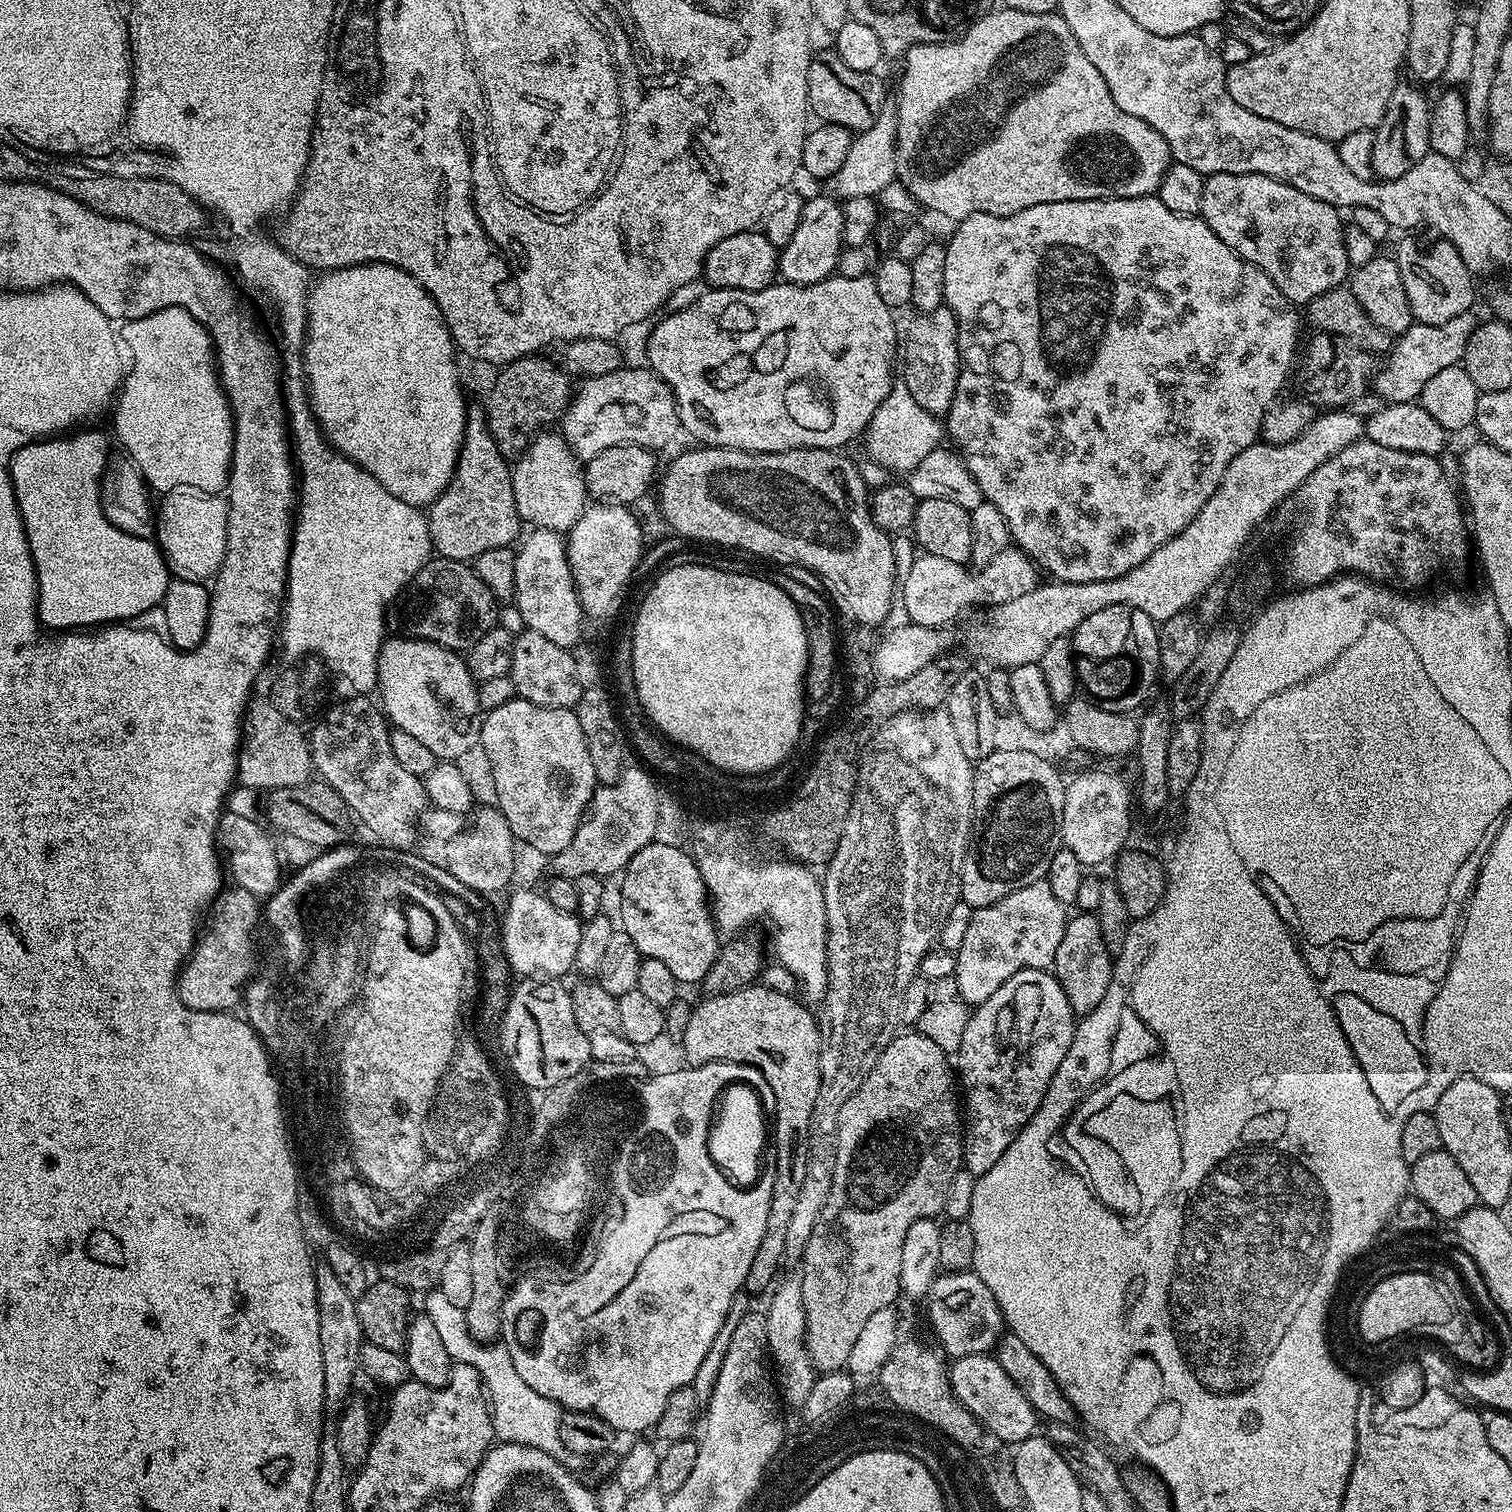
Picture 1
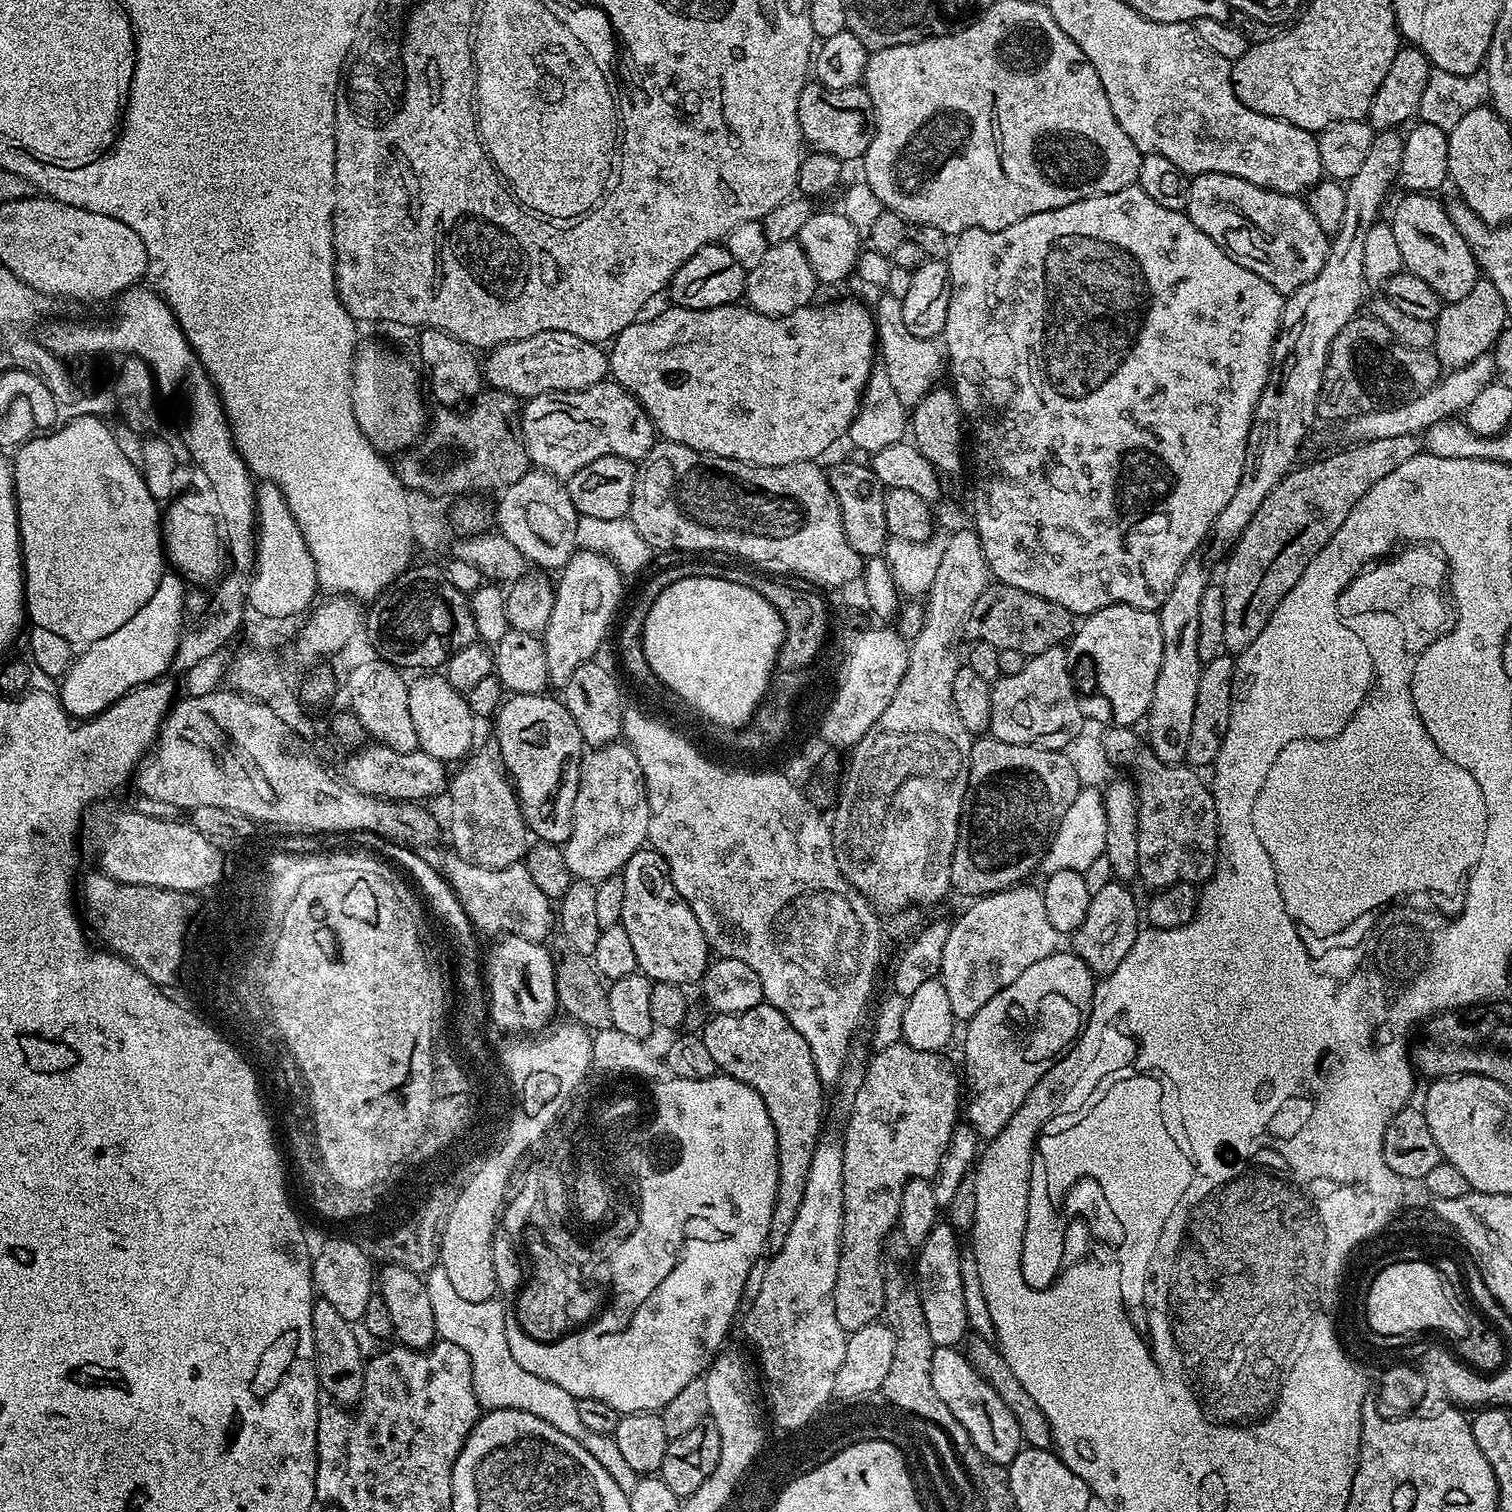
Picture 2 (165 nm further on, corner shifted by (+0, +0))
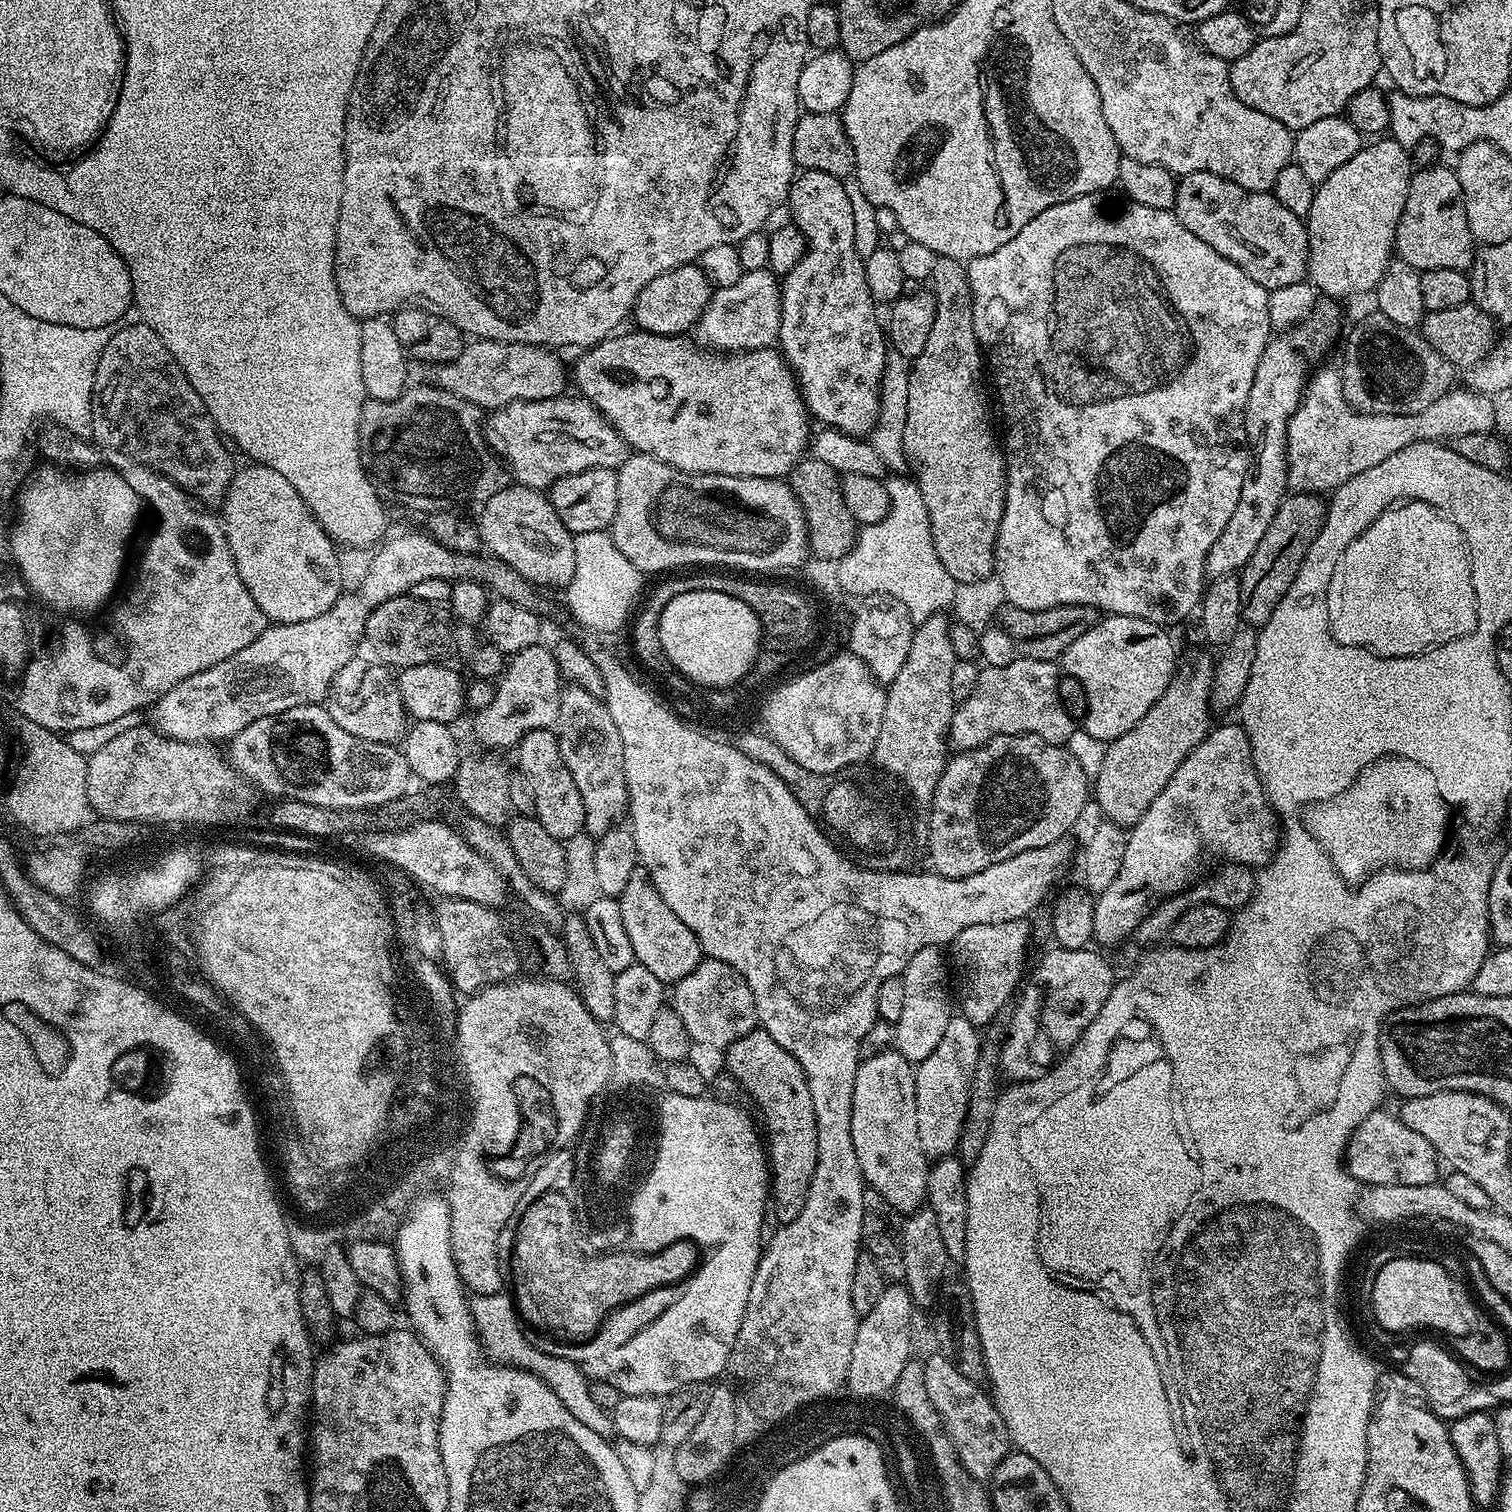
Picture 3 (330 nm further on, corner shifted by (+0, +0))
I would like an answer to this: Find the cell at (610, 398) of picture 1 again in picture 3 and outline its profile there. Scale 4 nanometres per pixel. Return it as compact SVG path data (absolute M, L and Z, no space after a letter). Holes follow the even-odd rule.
M579 394L568 395L549 400L515 400L491 413L491 435L494 440L496 435L498 448L500 443L499 451L510 469L511 479L523 488L548 490L564 476L591 468L617 469L630 454L628 443L589 400Z

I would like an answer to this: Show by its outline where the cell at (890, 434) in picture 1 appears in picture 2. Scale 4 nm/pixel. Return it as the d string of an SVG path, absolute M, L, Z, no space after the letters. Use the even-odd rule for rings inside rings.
M883 293L876 308L872 310L873 320L876 322L877 343L880 345L880 356L884 364L890 383L906 408L915 407L917 401L932 390L937 383L936 378L944 370L944 356L939 345L933 340L919 338L910 333L902 317L901 300L892 295Z

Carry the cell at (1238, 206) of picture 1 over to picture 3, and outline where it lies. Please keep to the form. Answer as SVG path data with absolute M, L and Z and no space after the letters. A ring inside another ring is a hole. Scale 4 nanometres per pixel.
M1195 172L1179 177L1174 211L1190 234L1198 234L1206 246L1214 246L1258 286L1269 290L1294 286L1308 276L1305 221L1282 206L1272 192L1251 192L1218 174Z

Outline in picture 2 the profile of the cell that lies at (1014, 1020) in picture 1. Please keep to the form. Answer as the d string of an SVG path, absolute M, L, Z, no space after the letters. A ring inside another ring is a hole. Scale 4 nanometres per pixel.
M1057 950L1051 952L1046 958L1042 958L1042 962L1034 962L1034 966L1030 966L1030 970L1026 970L1023 974L1018 974L1018 978L1014 978L1014 982L1010 982L1010 986L1006 986L1006 990L1002 990L998 994L994 994L994 998L990 998L990 1002L986 1002L986 1006L982 1006L982 1010L978 1010L978 1014L974 1014L971 1020L967 1021L964 1032L964 1072L962 1068L962 1076L966 1081L966 1088L972 1091L972 1097L966 1100L966 1120L972 1125L972 1129L976 1131L977 1136L981 1138L991 1138L996 1136L1008 1125L1010 1118L1014 1118L1014 1114L1018 1114L1018 1110L1022 1106L1022 1102L1026 1102L1026 1098L1030 1094L1030 1090L1034 1090L1034 1086L1045 1074L1055 1066L1057 1060L1076 1043L1079 1035L1084 1030L1085 1024L1088 1023L1088 1016L1092 1013L1092 990L1094 987L1094 973L1088 969L1086 962L1082 962L1082 958L1078 958L1076 953L1071 950Z

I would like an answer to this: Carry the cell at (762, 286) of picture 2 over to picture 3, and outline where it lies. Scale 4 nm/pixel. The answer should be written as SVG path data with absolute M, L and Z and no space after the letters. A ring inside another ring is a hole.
M759 268L744 272L734 286L716 288L712 293L712 301L704 308L700 321L694 329L699 343L705 349L731 354L734 352L753 352L759 348L773 347L780 339L780 319L782 310L780 309L780 286L781 281L771 268Z

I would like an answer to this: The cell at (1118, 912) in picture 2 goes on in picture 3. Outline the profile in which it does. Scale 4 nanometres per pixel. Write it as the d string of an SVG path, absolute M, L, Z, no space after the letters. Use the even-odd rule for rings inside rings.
M1240 722L1213 727L1208 737L1192 749L1174 770L1170 782L1150 802L1136 824L1127 833L1126 854L1122 854L1122 870L1118 878L1095 897L1094 940L1100 944L1120 944L1135 933L1136 927L1169 896L1177 895L1195 885L1205 875L1204 867L1211 860L1245 866L1263 866L1276 855L1282 844L1280 818L1264 795L1263 786L1252 764L1252 743Z

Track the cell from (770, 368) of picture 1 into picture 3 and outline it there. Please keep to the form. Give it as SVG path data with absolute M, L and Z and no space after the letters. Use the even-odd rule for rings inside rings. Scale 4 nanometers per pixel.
M639 330L621 331L607 340L581 351L576 360L576 369L571 369L575 391L589 400L604 417L618 430L618 434L628 443L629 449L645 452L683 472L701 472L702 474L730 474L742 478L784 478L793 466L805 455L810 444L810 417L800 396L800 387L796 385L796 376L792 368L784 363L784 357L775 347L759 348L753 352L734 352L725 354L715 350L705 350L698 346L695 339L683 336L663 336Z

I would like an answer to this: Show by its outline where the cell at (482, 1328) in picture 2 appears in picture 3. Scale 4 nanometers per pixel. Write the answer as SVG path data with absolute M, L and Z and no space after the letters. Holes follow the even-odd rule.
M504 1292L485 1296L473 1295L470 1303L472 1317L476 1323L476 1334L480 1337L480 1346L489 1360L506 1364L510 1368L521 1368L542 1378L542 1382L546 1382L546 1386L550 1386L550 1390L558 1394L558 1402L562 1402L562 1406L566 1406L566 1410L570 1410L570 1414L574 1414L574 1418L578 1418L582 1426L587 1426L589 1430L594 1430L594 1434L605 1438L613 1435L611 1415L606 1410L602 1410L602 1406L592 1401L588 1377L574 1362L538 1350L535 1339L524 1333L525 1325L517 1313L517 1307L511 1295Z

